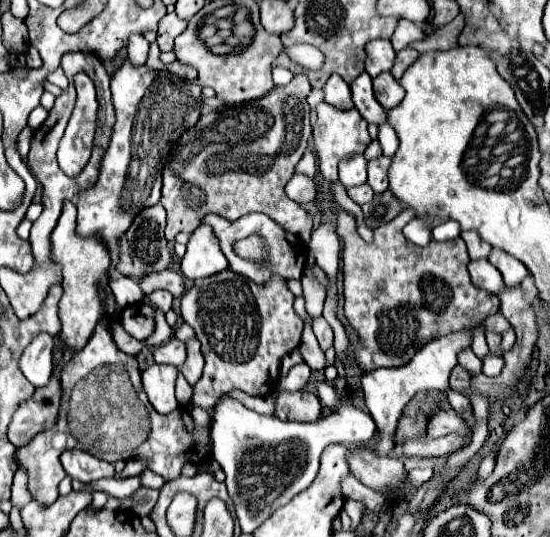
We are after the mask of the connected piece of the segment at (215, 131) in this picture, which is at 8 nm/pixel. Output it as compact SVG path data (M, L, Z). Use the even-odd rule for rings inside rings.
M295 74L289 86L273 88L267 96L245 102L241 108L227 106L203 114L197 128L181 136L163 168L161 204L167 210L165 238L171 246L175 244L175 234L191 234L205 214L217 214L233 222L251 212L267 214L287 232L301 236L309 244L311 216L283 192L311 136L309 92L307 74Z

